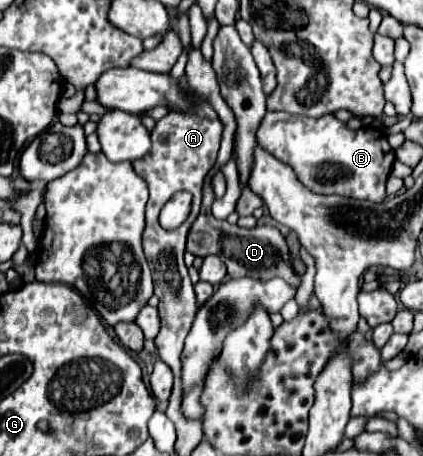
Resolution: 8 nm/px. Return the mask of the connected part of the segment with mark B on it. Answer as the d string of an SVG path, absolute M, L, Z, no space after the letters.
M267 112L257 130L257 142L281 162L287 162L297 178L315 194L343 194L371 202L383 202L385 182L395 162L395 152L377 128L351 130L335 114L323 118Z

